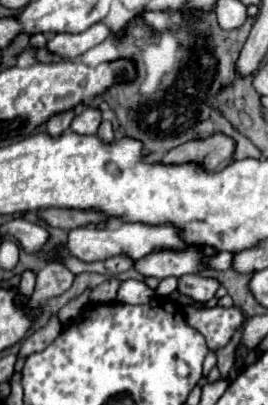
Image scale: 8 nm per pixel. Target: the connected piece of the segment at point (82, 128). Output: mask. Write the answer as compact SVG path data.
M86 108L80 116L74 118L70 130L74 130L76 134L96 134L100 122L102 122L102 112L94 108Z

